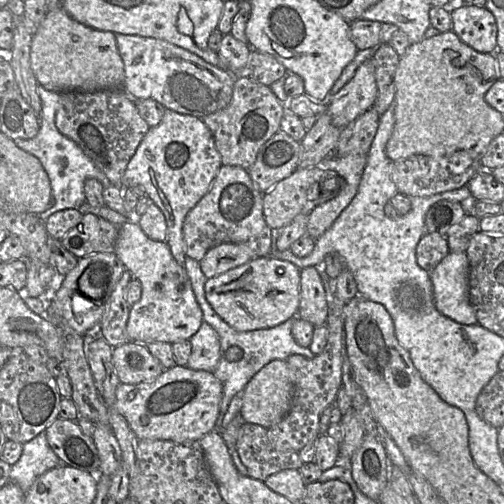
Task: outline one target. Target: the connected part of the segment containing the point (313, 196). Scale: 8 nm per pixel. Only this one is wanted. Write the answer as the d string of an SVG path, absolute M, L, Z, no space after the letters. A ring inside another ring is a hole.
M317 167L297 169L263 194L263 215L272 230L281 230L297 215L309 214L317 206L336 197L342 187L342 178L334 171Z

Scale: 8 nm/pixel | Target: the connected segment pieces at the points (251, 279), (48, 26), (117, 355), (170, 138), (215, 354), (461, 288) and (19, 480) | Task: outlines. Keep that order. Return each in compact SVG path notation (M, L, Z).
M273 257L255 258L205 284L206 299L217 315L237 331L275 327L297 316L300 303L300 270Z
M62 6L49 11L32 36L30 63L37 82L48 91L124 90L124 64L115 34L74 20Z
M128 342L113 348L112 364L122 384L152 382L164 371L146 345L137 342Z
M166 110L162 121L149 129L127 164L121 187L141 186L164 214L167 240L177 263L185 268L183 223L188 212L209 191L222 166L211 131L199 117Z
M205 321L189 339L192 351L187 367L213 373L221 358L220 339L217 332Z
M449 252L428 273L433 286L433 297L437 310L457 323L478 324L469 297L469 262L466 252Z
M42 431L23 444L19 460L11 466L9 481L26 493L40 475L61 465L61 460L47 442L46 432Z

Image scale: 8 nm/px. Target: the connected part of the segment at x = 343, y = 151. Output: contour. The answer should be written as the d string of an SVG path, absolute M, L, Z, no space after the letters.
M371 107L341 131L337 155L367 155L379 126L380 115Z

